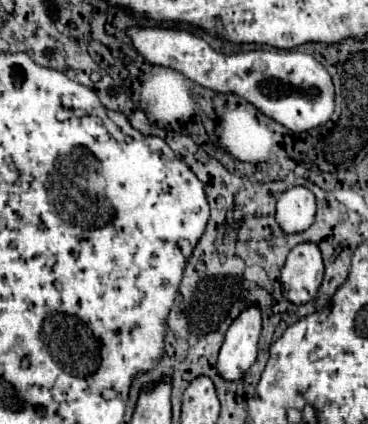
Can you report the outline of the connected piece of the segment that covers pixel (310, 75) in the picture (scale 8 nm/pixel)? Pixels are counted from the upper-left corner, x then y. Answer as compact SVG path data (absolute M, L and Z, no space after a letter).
M130 26L126 28L126 34L130 36L134 48L152 64L174 68L188 76L192 82L210 88L214 92L232 92L242 98L246 98L250 104L254 104L264 116L276 120L278 124L286 126L292 132L306 132L312 128L318 128L326 124L334 112L334 84L328 74L328 70L316 62L306 52L292 52L292 50L252 50L252 52L240 52L240 54L220 54L216 52L208 42L204 42L200 36L188 32L188 30L172 30L172 28L150 28L150 26Z

